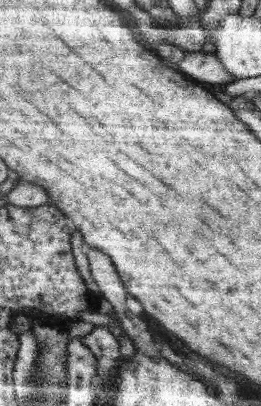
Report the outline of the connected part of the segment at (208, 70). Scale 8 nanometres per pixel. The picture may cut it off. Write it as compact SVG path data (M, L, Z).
M189 52L178 63L179 71L198 83L225 85L230 79L234 79L219 61L215 54L206 52Z

